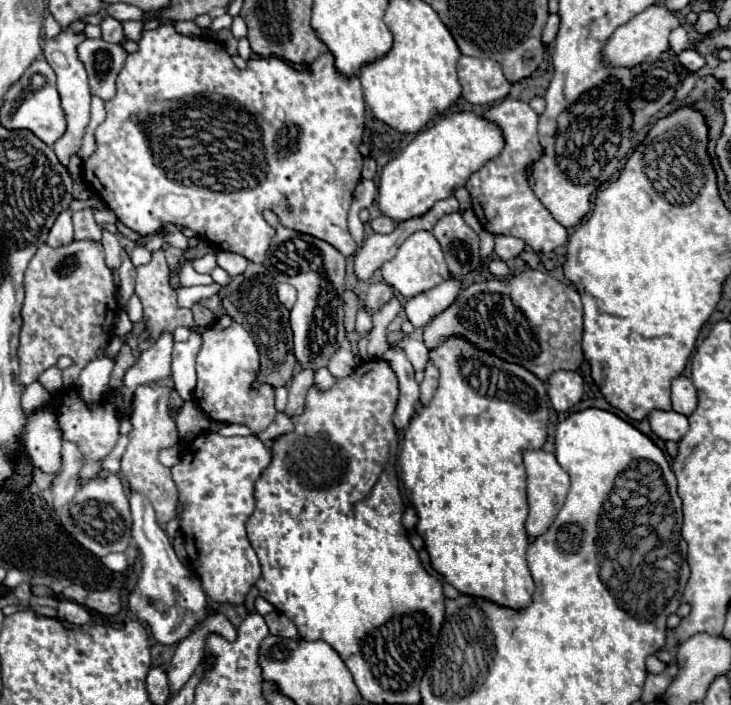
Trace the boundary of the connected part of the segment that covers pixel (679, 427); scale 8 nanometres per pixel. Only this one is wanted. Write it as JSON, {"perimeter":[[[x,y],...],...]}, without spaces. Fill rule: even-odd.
{"perimeter":[[[654,410],[650,414],[650,428],[652,432],[660,438],[660,440],[674,440],[680,442],[682,436],[688,432],[688,418],[670,410],[670,412],[662,412],[662,410]]]}

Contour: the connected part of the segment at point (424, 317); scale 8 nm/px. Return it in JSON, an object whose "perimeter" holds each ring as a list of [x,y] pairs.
{"perimeter":[[[446,280],[440,286],[418,294],[414,298],[410,298],[404,304],[404,312],[406,318],[416,326],[426,326],[432,318],[436,318],[440,312],[444,312],[458,296],[458,290],[462,288],[462,284],[458,280]]]}

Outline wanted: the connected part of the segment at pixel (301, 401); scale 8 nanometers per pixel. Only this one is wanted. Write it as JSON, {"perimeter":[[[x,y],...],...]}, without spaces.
{"perimeter":[[[300,370],[292,382],[288,384],[288,406],[286,406],[286,416],[300,416],[300,412],[304,412],[304,406],[306,406],[306,394],[308,394],[308,388],[312,386],[312,376],[314,372],[312,370]]]}

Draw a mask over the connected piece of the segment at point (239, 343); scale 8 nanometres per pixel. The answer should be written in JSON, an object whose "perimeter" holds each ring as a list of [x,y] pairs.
{"perimeter":[[[230,316],[218,318],[212,326],[202,330],[202,348],[196,358],[198,386],[194,390],[194,402],[210,420],[246,424],[254,434],[268,428],[276,418],[274,388],[260,386],[252,390],[254,376],[260,366],[260,356],[252,336]]]}

